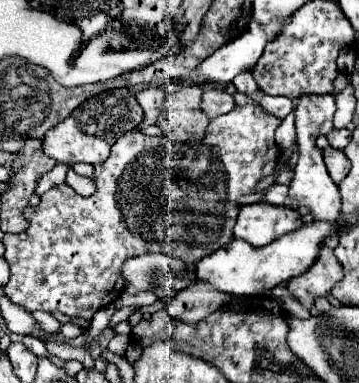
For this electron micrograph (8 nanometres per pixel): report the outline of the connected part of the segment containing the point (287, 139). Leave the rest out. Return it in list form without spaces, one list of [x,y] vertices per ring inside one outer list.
[[[290,113],[290,117],[284,117],[280,127],[276,129],[276,135],[274,135],[276,143],[286,149],[286,147],[292,147],[296,145],[296,129],[294,129],[294,113]]]

